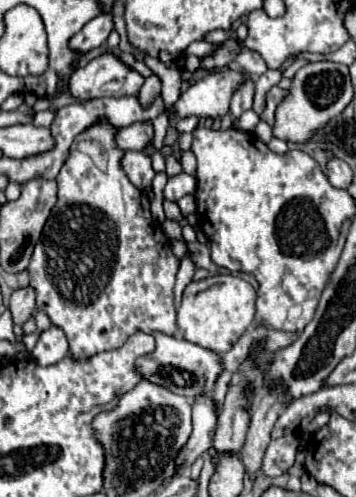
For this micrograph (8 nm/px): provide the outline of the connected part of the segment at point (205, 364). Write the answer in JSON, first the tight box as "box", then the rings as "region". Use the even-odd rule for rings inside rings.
{"box":[136,332,222,400],"region":[[[154,332],[154,338],[156,350],[136,360],[136,366],[146,380],[160,384],[174,394],[182,394],[190,400],[194,396],[200,396],[202,392],[206,392],[208,396],[214,394],[214,380],[218,380],[218,372],[222,372],[222,358],[216,352],[210,352],[188,340],[176,340],[174,336],[166,336],[162,332]]]}

